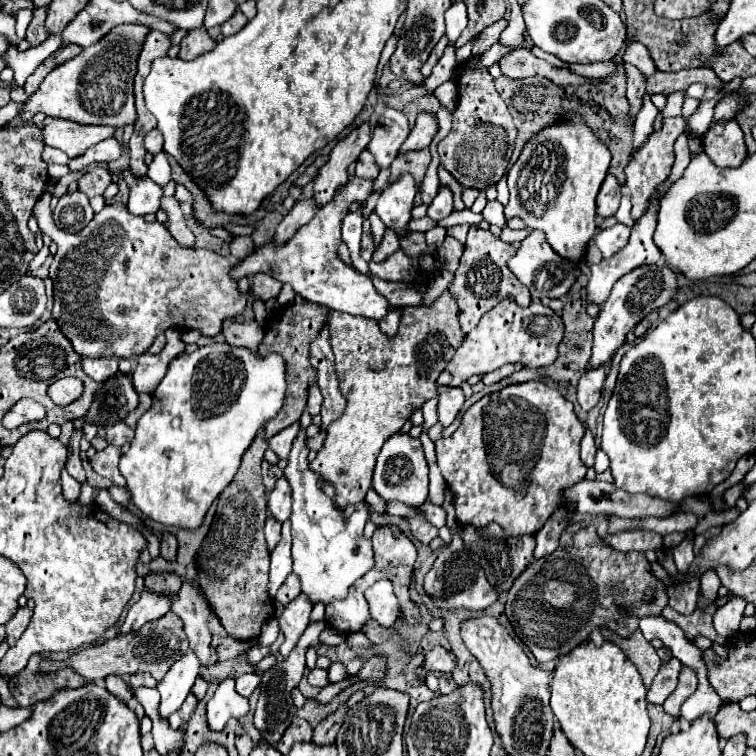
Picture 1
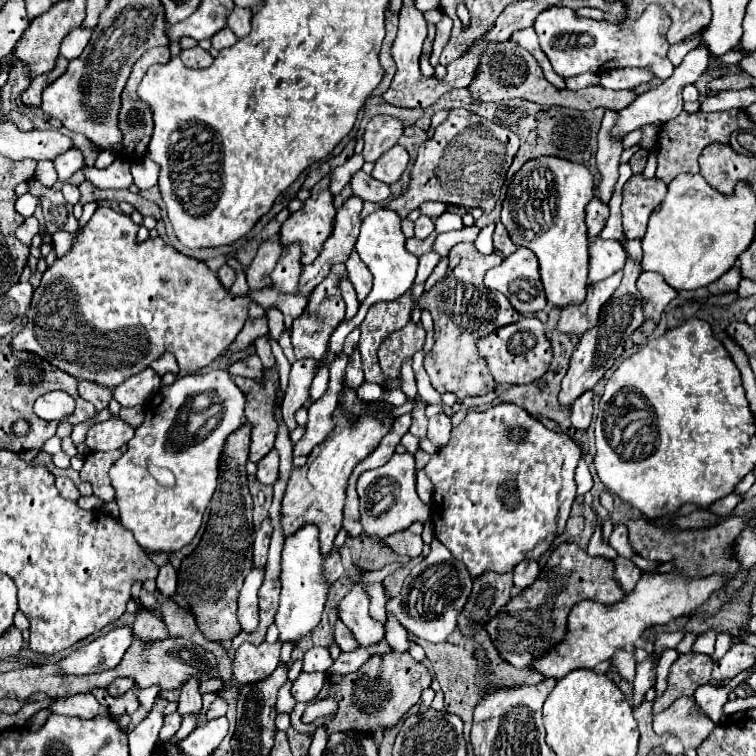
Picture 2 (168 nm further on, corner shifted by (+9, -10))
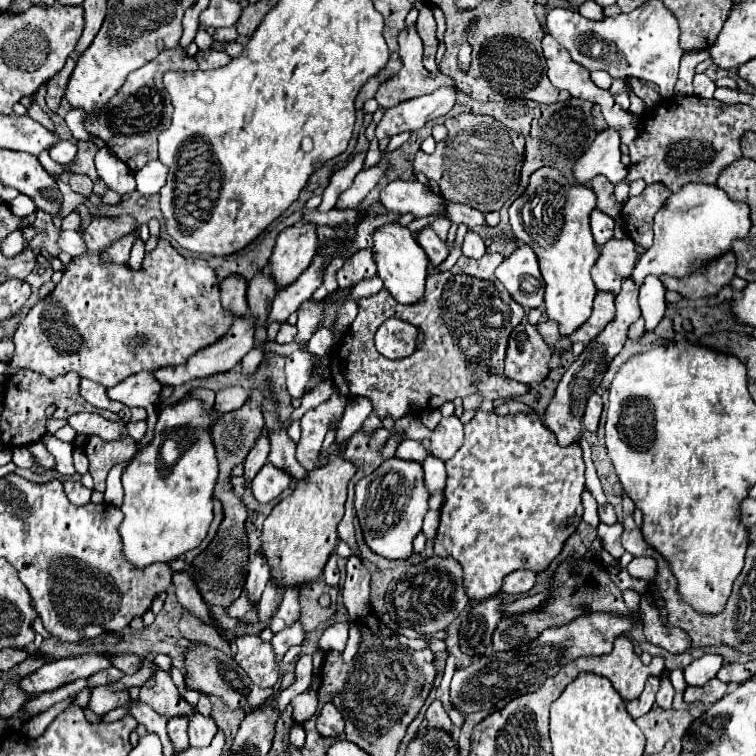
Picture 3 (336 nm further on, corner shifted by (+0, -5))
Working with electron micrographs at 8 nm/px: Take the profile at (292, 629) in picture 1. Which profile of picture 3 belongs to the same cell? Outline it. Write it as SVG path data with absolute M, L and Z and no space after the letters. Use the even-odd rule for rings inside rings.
M240 635L236 641L234 661L246 671L258 687L274 687L278 681L278 665L272 659L270 643L264 643L258 635Z

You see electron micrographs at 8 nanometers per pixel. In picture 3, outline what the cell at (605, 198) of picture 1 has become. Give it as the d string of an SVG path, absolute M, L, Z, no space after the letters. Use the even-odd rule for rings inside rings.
M592 211L590 215L590 227L592 227L592 235L598 247L602 247L608 239L612 239L612 231L614 231L614 221L608 215L600 215L600 211Z

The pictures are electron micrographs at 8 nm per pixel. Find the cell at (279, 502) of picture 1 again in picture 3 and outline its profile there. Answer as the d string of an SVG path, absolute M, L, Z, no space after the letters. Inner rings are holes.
M260 553L254 555L248 573L246 573L246 581L244 581L244 591L248 595L248 599L252 603L258 603L262 597L262 591L266 589L270 571L268 571L268 563L264 563L264 557Z

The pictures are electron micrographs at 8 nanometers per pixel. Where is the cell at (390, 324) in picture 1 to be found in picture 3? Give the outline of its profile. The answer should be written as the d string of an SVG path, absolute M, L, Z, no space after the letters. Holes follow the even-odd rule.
M488 253L480 257L478 261L460 257L458 263L444 273L432 273L426 279L426 297L424 303L404 307L388 295L388 291L378 291L376 295L356 299L358 305L358 315L354 323L350 325L350 331L340 339L340 343L328 353L330 359L330 377L334 387L340 391L344 397L366 397L372 401L374 411L380 419L390 417L390 419L402 419L404 415L420 415L424 411L434 411L442 407L446 401L454 401L456 397L464 399L472 393L480 393L484 401L496 401L496 399L506 399L506 397L516 397L528 393L528 387L522 383L512 383L504 375L504 355L508 347L508 337L512 329L526 317L524 309L504 291L500 281L494 277L494 269L504 261L500 253ZM396 317L406 323L416 325L424 333L424 343L418 347L416 353L410 357L390 361L382 357L372 339L376 329L382 325L382 321Z

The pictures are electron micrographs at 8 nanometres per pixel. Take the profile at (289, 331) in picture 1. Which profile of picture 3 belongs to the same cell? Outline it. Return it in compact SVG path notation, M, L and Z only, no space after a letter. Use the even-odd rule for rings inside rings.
M260 435L258 441L256 441L256 445L250 449L250 453L244 459L244 481L246 481L246 485L250 485L250 481L254 479L254 475L266 463L268 451L270 451L270 439L266 435Z

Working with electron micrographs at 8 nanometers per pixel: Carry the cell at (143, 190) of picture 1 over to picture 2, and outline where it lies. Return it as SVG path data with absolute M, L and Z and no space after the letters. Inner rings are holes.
M115 158L115 162L105 168L105 170L99 170L99 168L83 168L85 170L85 178L95 184L97 188L131 188L133 186L133 176L129 172L131 164L127 160L119 160Z

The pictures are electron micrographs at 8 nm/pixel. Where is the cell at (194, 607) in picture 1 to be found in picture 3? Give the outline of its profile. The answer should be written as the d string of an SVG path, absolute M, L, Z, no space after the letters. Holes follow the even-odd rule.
M194 711L188 733L190 733L190 747L208 747L212 737L216 735L216 723L212 717L204 717L198 711Z

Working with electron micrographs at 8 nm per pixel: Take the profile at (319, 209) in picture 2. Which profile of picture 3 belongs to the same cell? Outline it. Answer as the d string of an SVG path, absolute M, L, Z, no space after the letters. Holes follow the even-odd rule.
M298 223L294 227L286 227L278 235L274 253L270 257L268 275L280 289L288 287L300 277L304 269L308 269L314 259L316 247L318 239L312 223Z

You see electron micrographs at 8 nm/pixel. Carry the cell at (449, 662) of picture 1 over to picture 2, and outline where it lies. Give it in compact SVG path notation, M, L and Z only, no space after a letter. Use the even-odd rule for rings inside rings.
M385 652L385 654L373 654L367 664L363 664L357 672L345 674L345 676L337 676L337 674L329 674L325 678L325 684L321 688L321 692L317 694L319 698L335 698L339 708L335 714L327 716L327 718L319 718L311 724L303 724L301 722L301 714L305 710L305 704L297 704L295 710L291 712L291 726L297 732L303 734L313 734L321 724L327 726L329 734L331 732L345 732L345 730L359 730L359 732L375 732L377 726L383 728L391 728L395 726L401 716L419 702L421 692L425 688L429 688L431 684L431 674L427 670L425 664L413 660L413 656L409 652Z

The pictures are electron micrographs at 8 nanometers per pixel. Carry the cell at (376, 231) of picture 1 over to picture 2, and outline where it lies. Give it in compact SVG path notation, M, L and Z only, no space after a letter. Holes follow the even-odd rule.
M357 250L349 256L349 260L345 262L345 266L347 266L349 280L353 282L353 286L357 290L359 302L363 302L367 298L367 294L371 292L371 288L373 288L373 276L371 276L369 268L365 266L365 262L359 258Z

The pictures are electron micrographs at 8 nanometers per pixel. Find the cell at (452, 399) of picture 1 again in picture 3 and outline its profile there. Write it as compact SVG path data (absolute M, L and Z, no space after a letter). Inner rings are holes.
M446 417L438 423L438 427L430 435L430 455L438 457L440 461L448 461L454 453L462 447L464 433L462 423L458 417Z

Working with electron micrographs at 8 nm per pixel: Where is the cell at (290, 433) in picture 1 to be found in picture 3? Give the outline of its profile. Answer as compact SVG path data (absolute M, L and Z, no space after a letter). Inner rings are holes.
M266 463L258 475L252 479L252 495L258 503L268 503L272 499L276 499L282 491L290 489L292 479L288 479L288 475L284 475L284 471L276 471L276 467L272 467L270 463Z

